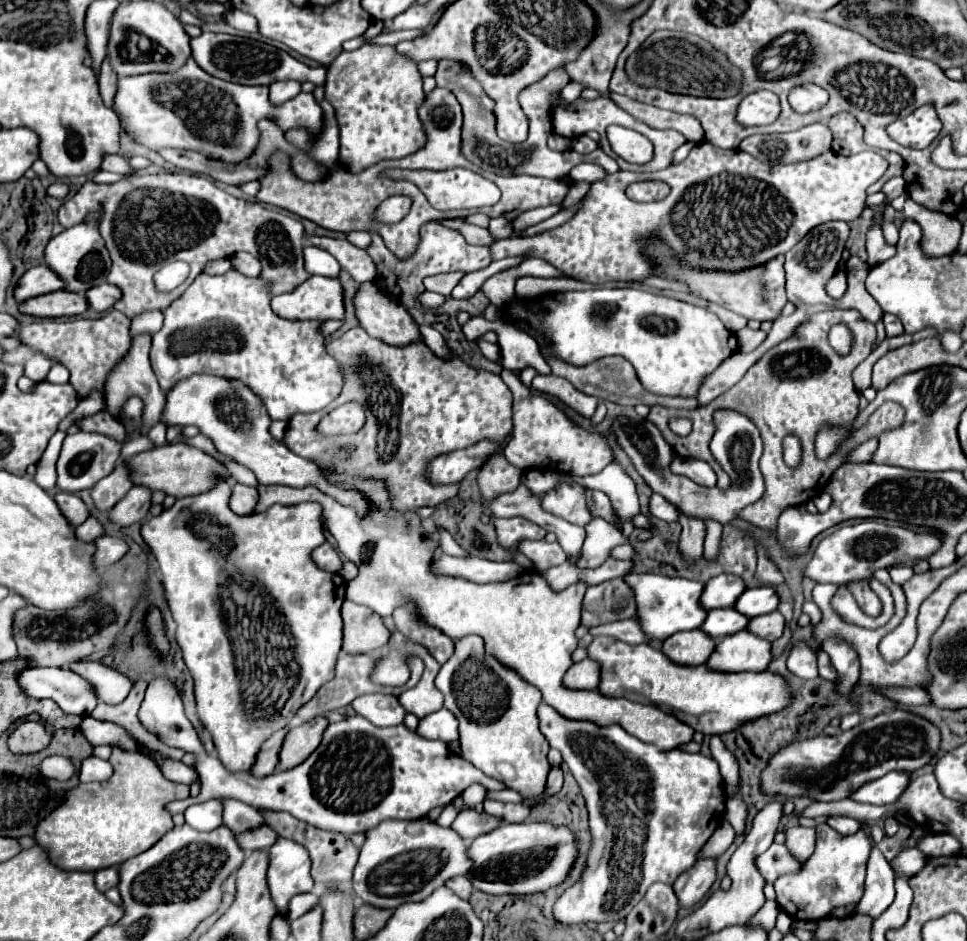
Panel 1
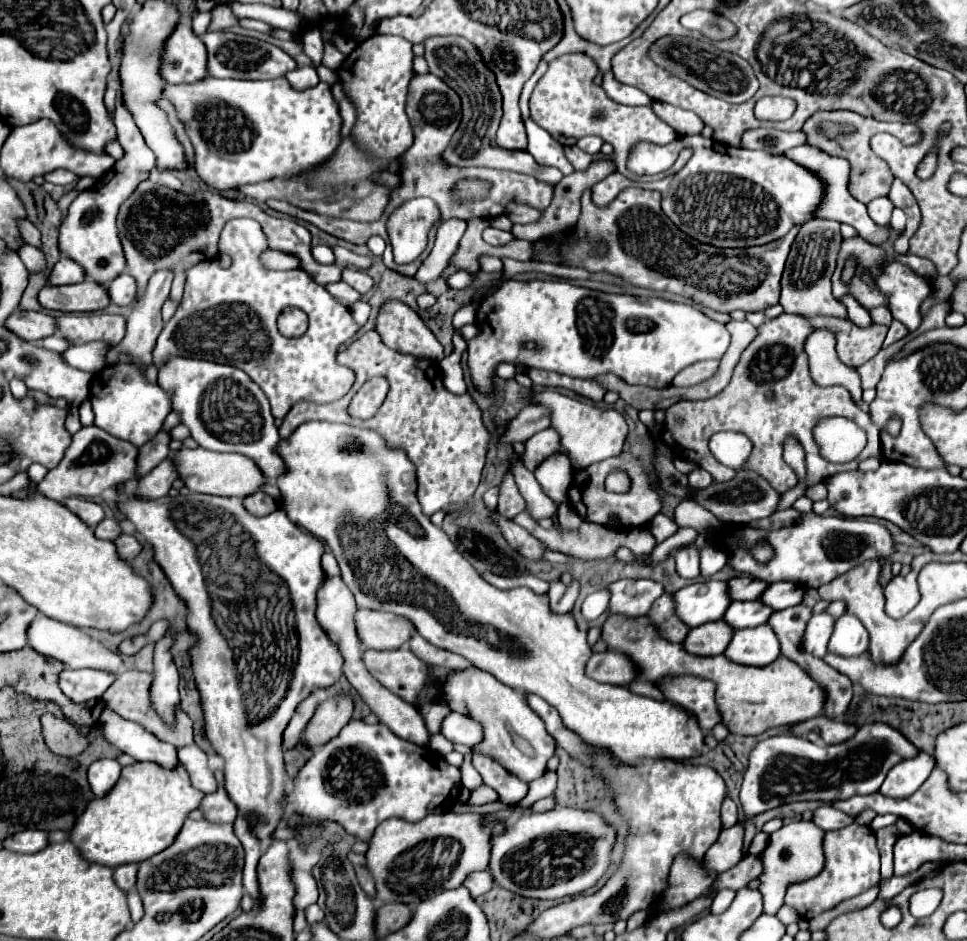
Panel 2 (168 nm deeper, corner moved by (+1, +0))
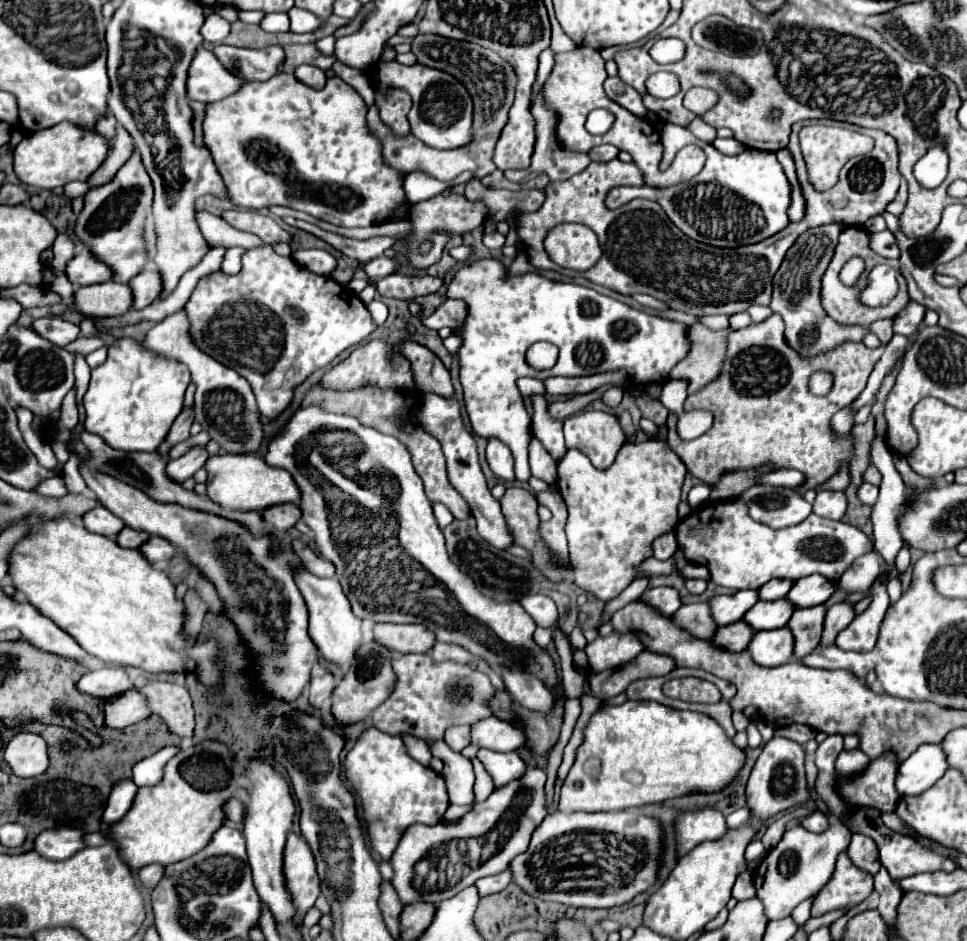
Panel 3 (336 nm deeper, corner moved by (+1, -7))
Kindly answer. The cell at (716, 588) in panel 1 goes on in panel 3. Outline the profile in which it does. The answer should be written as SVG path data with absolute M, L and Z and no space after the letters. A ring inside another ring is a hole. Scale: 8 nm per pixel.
M770 580L768 584L764 584L760 588L760 600L778 600L778 598L784 598L788 594L788 590L792 588L794 580Z

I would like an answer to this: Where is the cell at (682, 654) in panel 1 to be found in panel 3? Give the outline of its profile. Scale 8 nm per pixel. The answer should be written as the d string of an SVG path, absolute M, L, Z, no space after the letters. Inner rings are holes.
M744 620L740 622L734 622L734 624L728 624L728 626L720 626L718 634L712 638L712 642L716 642L718 646L724 646L726 650L732 650L732 652L740 652L740 650L746 650L750 640L752 640L752 626Z

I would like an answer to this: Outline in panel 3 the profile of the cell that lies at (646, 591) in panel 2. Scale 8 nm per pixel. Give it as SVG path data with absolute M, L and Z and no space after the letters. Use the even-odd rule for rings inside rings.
M648 588L640 600L654 606L664 616L672 616L682 606L680 594L676 588Z

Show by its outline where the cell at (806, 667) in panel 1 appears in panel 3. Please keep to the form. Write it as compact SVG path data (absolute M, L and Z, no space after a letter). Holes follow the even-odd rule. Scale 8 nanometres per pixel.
M840 602L828 608L826 622L824 622L824 632L822 632L822 642L834 642L836 634L844 630L852 620L854 620L854 604L850 602Z

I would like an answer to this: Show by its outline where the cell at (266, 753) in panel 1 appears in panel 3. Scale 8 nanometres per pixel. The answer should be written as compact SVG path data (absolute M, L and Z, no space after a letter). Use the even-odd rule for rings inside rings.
M326 672L324 676L314 676L308 684L308 700L314 708L320 708L334 692L334 686L336 686L336 678L334 674Z

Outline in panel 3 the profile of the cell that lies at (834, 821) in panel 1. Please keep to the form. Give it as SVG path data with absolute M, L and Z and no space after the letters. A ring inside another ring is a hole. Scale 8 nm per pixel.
M814 812L814 814L806 816L800 824L802 824L806 830L810 830L810 832L824 832L824 830L828 828L828 820L826 820L826 816L820 814L820 812Z

